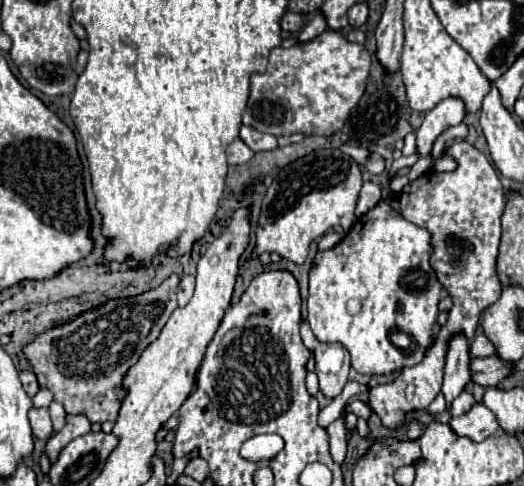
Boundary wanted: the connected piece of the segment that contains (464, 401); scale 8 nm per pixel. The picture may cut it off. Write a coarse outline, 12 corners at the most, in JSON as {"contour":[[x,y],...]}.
{"contour":[[463,392],[453,400],[451,414],[461,416],[473,404],[475,396]]}

